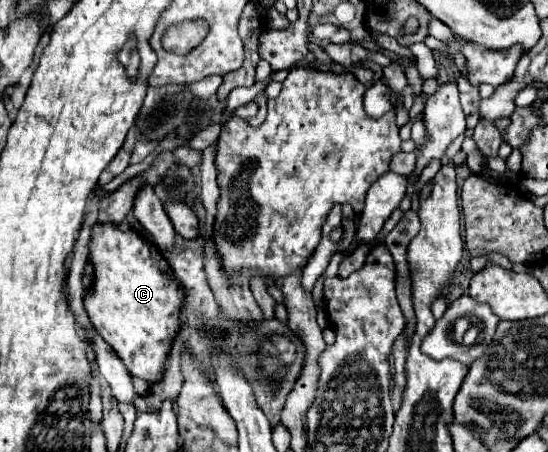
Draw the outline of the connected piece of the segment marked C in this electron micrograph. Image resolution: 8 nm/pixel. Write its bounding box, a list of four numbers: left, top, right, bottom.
[66,202,184,404]

